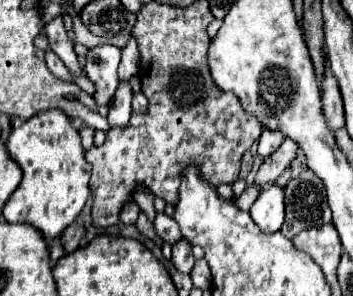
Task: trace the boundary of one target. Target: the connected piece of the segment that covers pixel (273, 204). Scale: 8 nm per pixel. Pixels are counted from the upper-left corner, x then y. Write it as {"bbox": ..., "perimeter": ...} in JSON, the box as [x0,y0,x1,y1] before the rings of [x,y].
{"bbox":[250,184,284,234],"perimeter":[[[268,184],[268,188],[264,188],[258,200],[252,204],[250,216],[266,234],[280,230],[284,222],[284,190],[276,184]]]}

